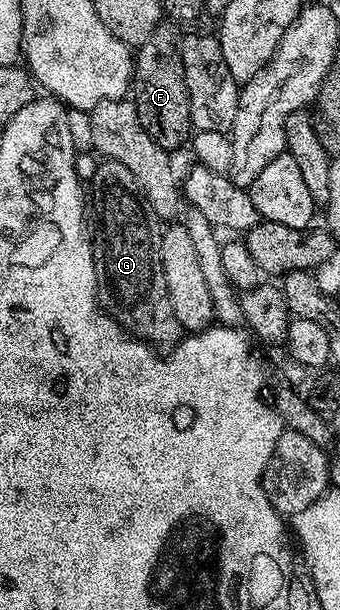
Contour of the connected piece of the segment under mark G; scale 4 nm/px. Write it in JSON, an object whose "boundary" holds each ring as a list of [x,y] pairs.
{"boundary":[[[104,159],[97,162],[96,172],[90,181],[90,211],[96,214],[96,235],[91,236],[92,264],[96,270],[96,300],[107,311],[108,316],[115,319],[119,327],[131,333],[135,338],[156,349],[171,349],[180,342],[182,328],[178,317],[170,309],[170,293],[166,293],[166,277],[162,277],[160,252],[158,250],[157,232],[152,232],[158,226],[148,204],[142,185],[126,169],[126,165],[118,165],[118,161]]]}

